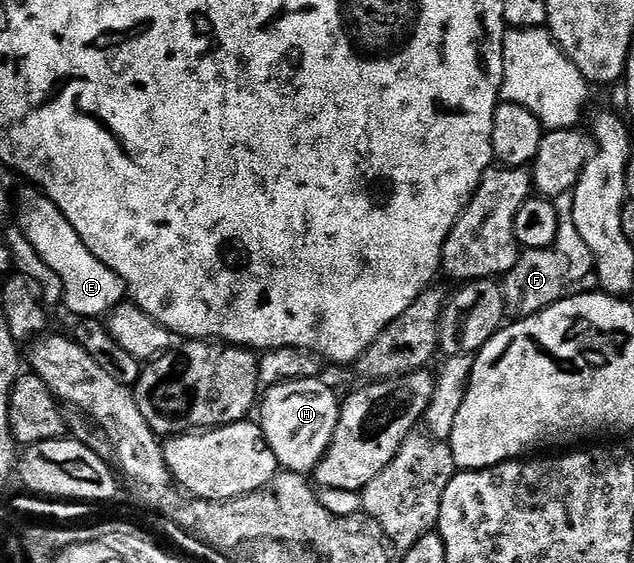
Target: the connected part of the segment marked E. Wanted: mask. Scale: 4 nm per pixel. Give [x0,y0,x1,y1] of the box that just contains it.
[17,185,128,319]

